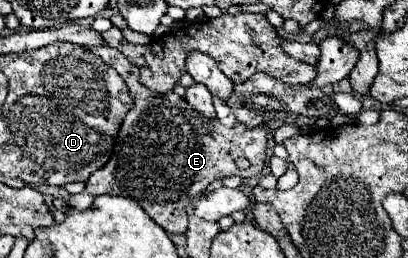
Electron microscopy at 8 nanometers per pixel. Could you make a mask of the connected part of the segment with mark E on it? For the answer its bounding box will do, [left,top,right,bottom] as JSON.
[65,46,267,234]

